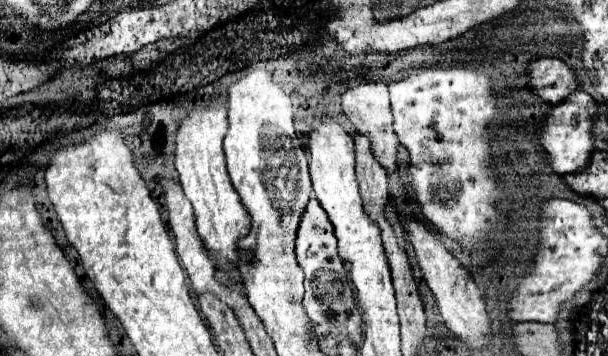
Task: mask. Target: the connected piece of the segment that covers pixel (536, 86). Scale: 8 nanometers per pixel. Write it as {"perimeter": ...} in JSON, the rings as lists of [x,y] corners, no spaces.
{"perimeter":[[[538,58],[528,66],[528,90],[538,94],[544,102],[556,104],[570,92],[580,90],[574,72],[558,58]]]}

